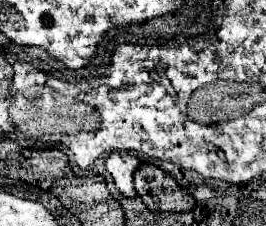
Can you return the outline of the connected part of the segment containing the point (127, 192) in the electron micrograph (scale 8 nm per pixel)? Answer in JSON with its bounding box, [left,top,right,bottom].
[106,152,140,198]

